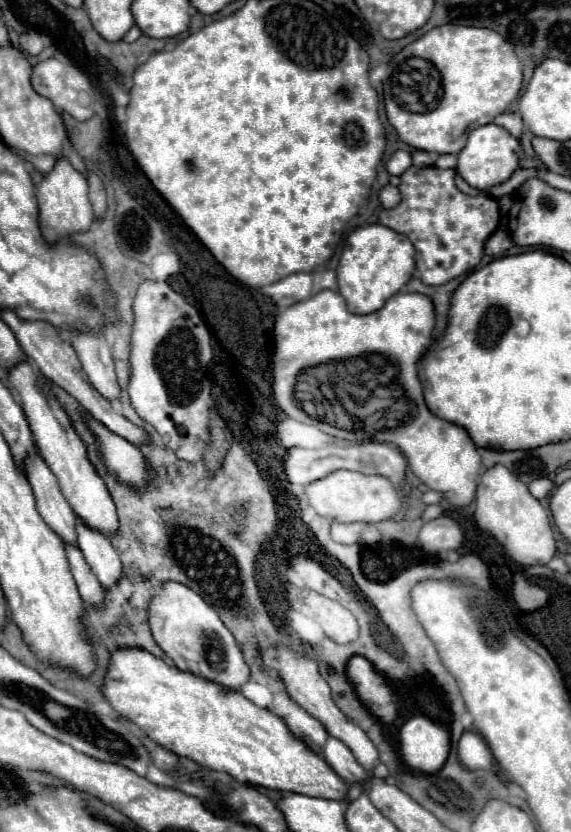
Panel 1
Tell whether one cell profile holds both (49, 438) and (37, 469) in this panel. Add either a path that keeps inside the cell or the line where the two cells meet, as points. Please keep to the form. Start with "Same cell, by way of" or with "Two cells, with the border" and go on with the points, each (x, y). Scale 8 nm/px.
Two cells, with the border (36, 449), (56, 476), (62, 490), (62, 495), (64, 495), (70, 507), (74, 510), (77, 518)

